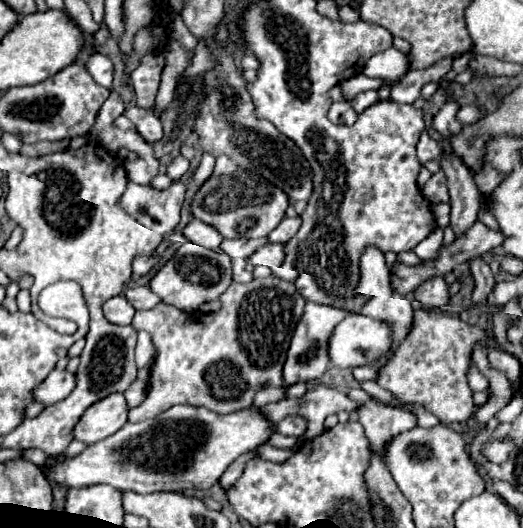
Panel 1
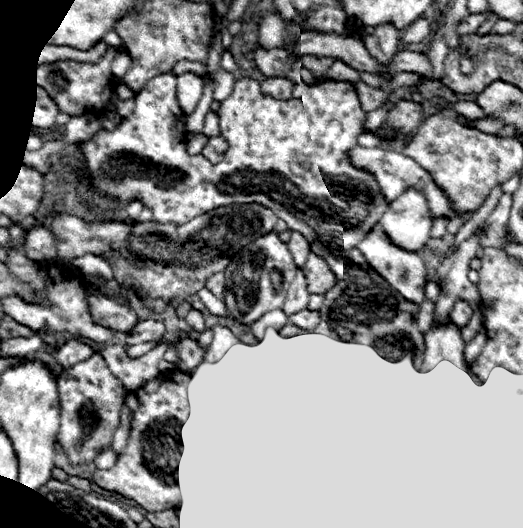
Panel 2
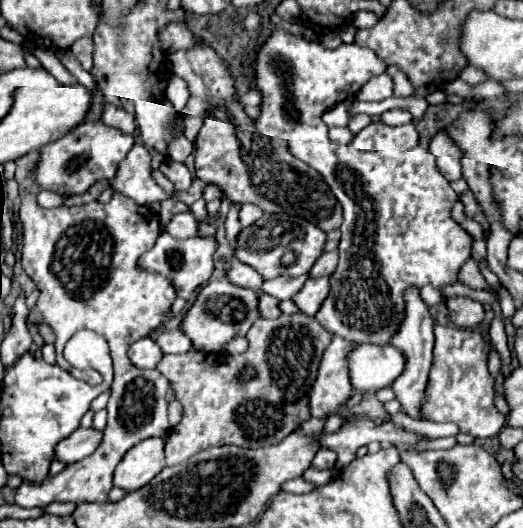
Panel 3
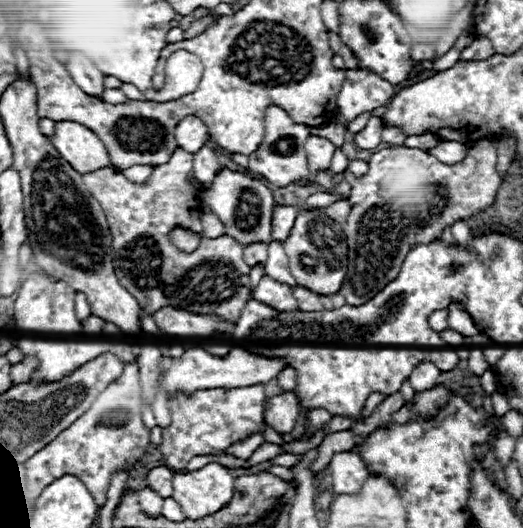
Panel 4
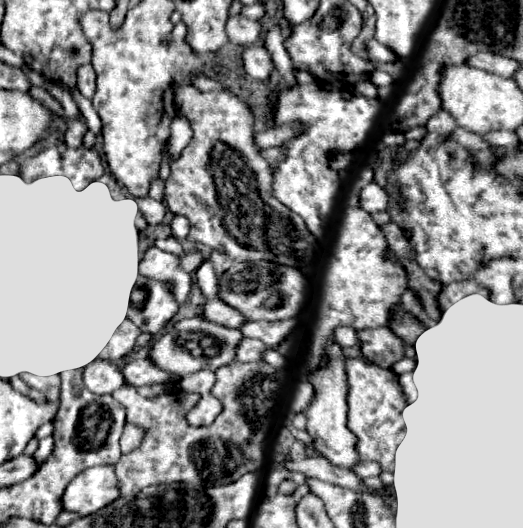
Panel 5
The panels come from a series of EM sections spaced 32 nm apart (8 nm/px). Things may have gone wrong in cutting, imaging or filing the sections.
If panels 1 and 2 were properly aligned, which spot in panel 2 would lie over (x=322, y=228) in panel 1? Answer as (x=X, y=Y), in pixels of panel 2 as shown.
(x=312, y=215)

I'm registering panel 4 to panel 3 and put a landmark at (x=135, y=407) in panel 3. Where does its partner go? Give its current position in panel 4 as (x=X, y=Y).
(x=135, y=132)

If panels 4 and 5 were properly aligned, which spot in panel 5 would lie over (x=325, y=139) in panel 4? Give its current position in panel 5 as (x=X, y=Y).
(x=145, y=252)

